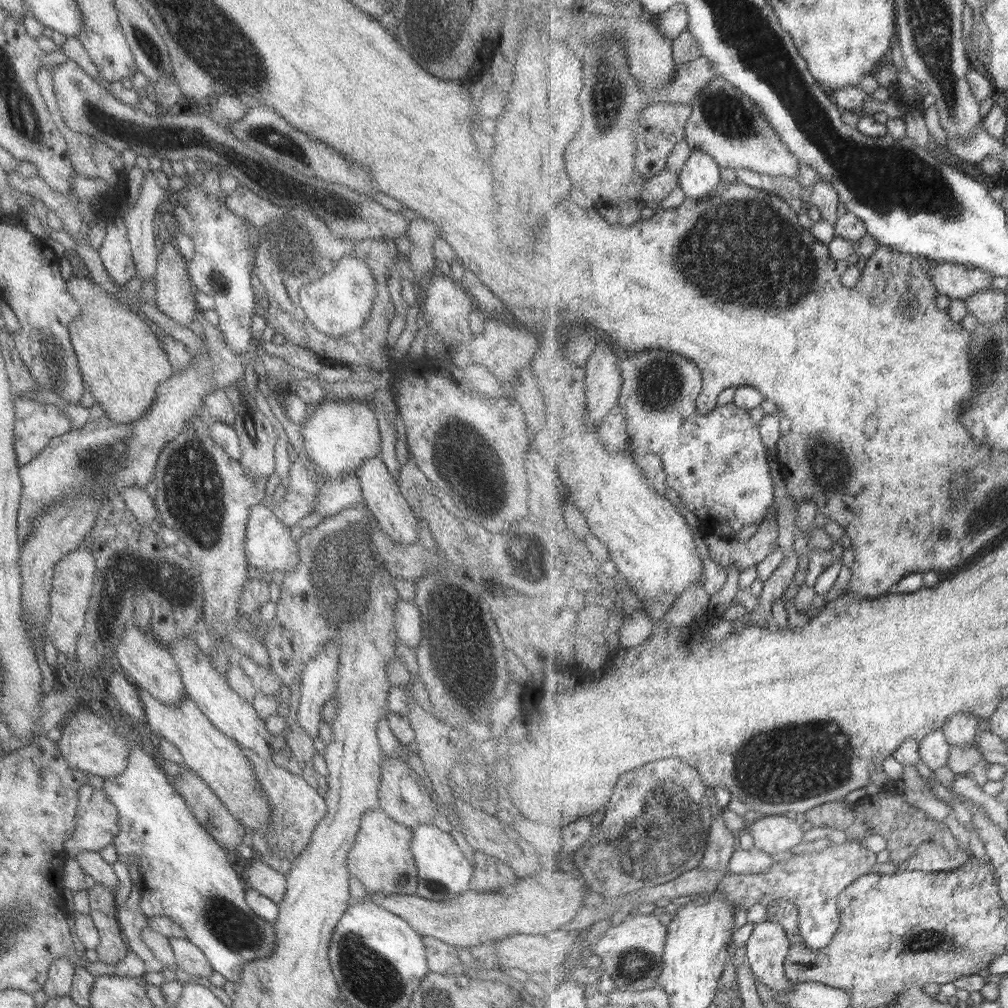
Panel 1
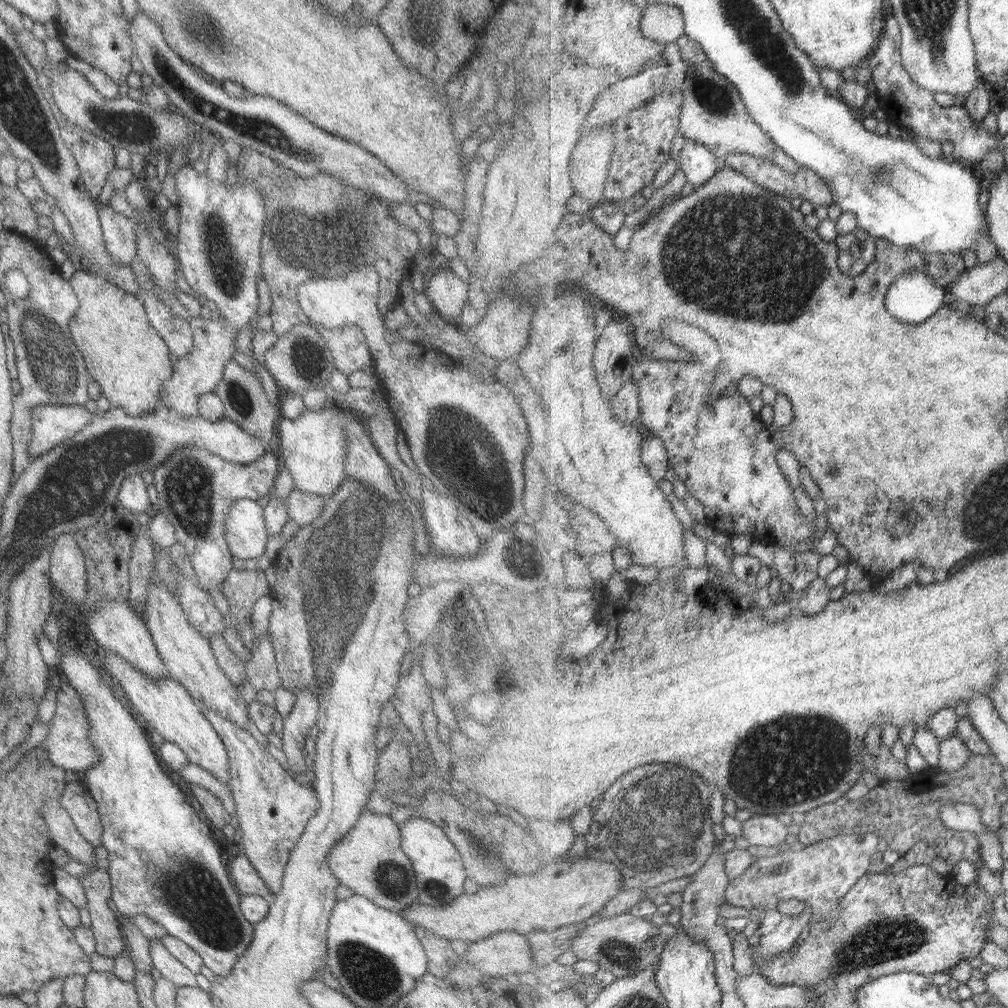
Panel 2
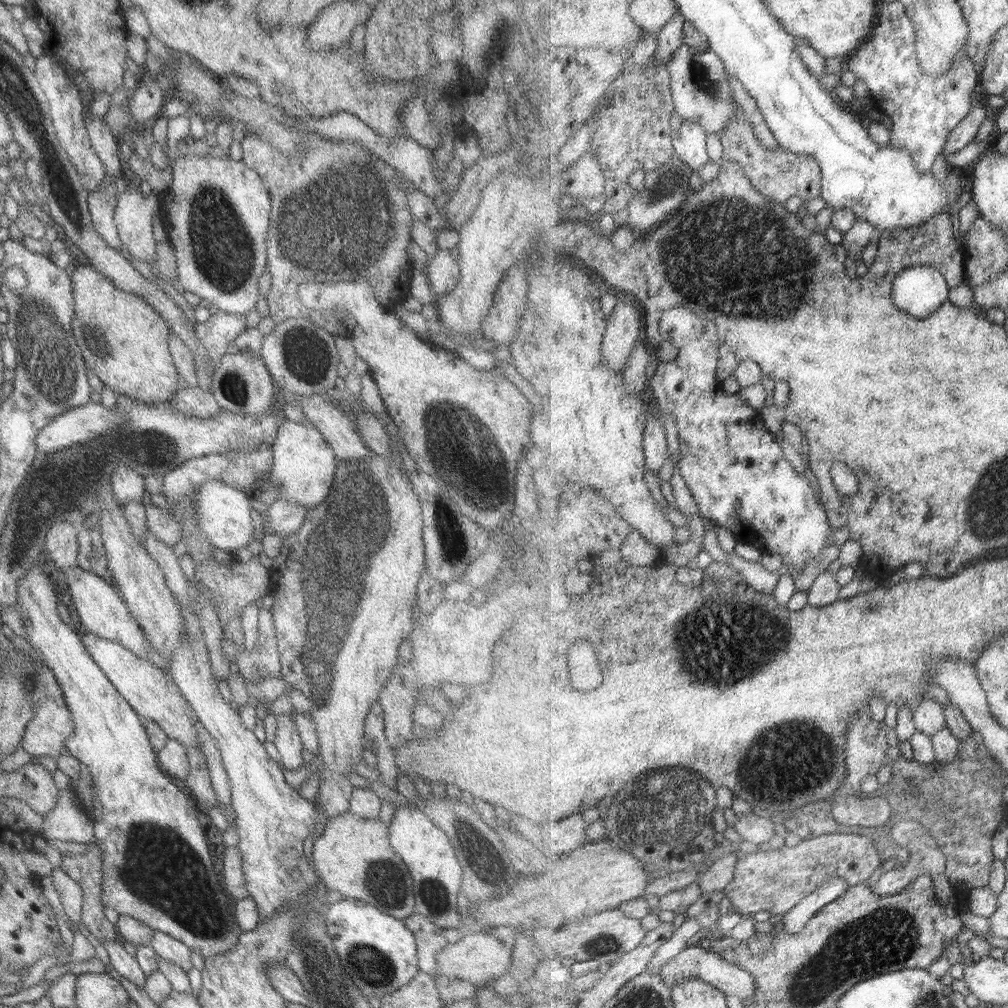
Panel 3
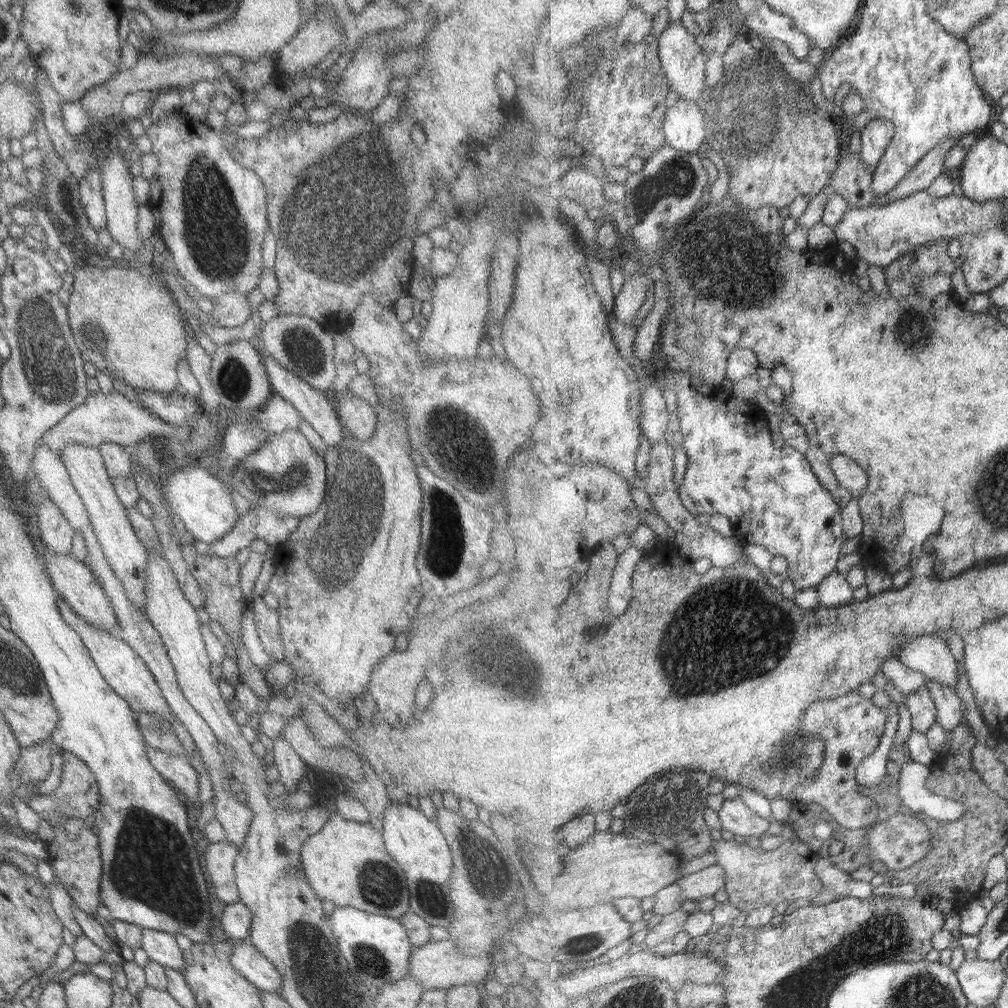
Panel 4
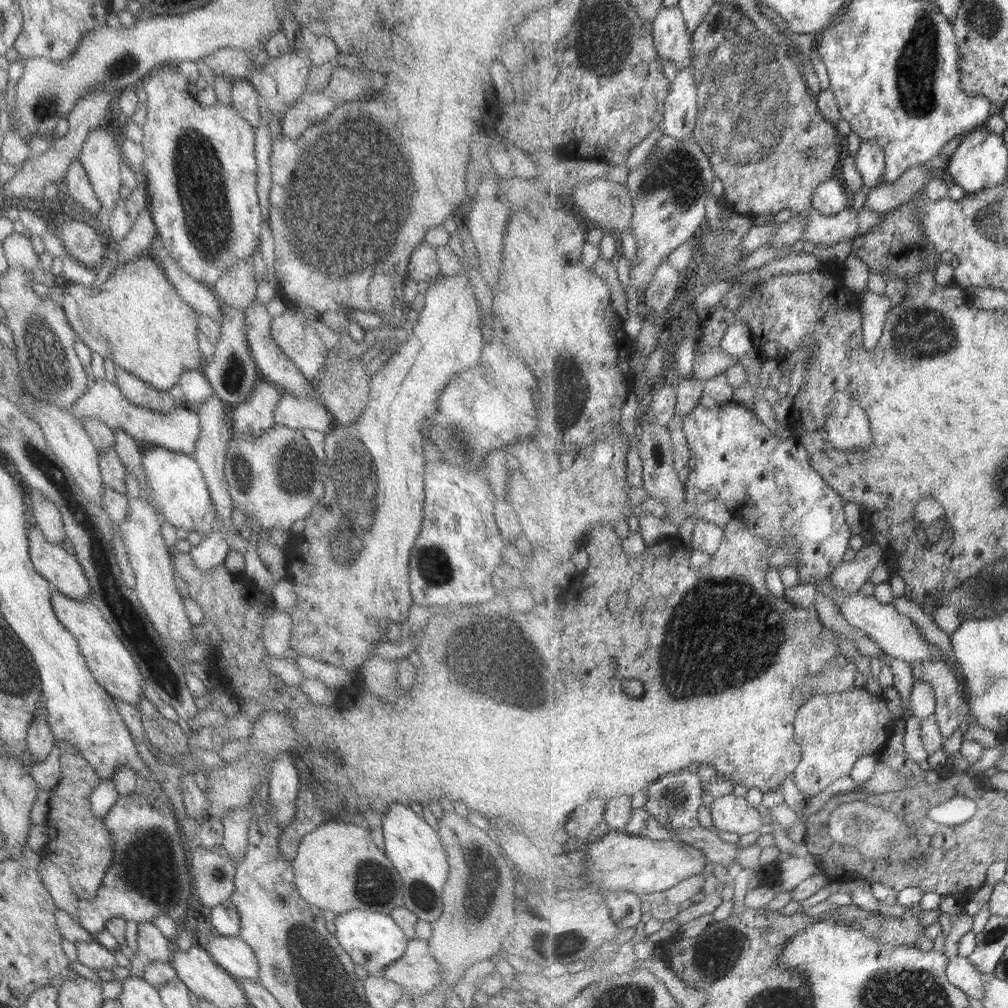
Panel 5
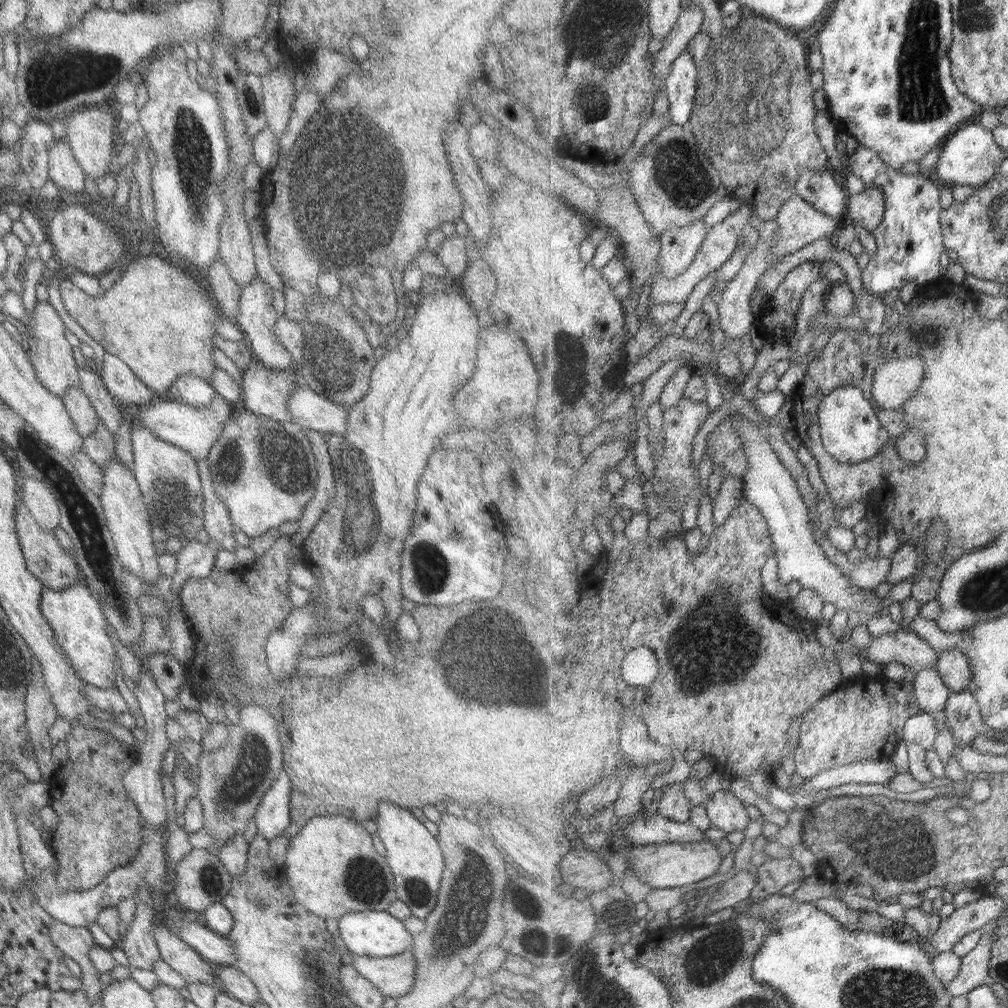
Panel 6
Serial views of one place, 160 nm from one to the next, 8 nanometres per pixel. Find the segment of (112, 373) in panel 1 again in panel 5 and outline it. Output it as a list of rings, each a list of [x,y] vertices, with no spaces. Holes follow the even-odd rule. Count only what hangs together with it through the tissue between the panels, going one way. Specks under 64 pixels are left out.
[[[137,256],[117,267],[99,287],[68,282],[62,291],[61,308],[69,326],[90,352],[109,358],[114,366],[133,374],[141,382],[160,391],[175,386],[183,371],[201,370],[204,362],[195,339],[196,313],[185,304],[165,278],[158,264],[148,256]]]

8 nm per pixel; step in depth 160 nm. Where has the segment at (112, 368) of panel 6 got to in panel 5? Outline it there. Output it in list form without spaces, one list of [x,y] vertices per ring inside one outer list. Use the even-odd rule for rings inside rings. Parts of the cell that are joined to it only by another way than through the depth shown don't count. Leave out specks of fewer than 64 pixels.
[[[118,366],[115,370],[115,384],[121,394],[134,406],[153,410],[165,414],[168,410],[175,409],[182,405],[174,399],[168,391],[160,391],[145,382],[141,382],[133,374],[121,370]]]

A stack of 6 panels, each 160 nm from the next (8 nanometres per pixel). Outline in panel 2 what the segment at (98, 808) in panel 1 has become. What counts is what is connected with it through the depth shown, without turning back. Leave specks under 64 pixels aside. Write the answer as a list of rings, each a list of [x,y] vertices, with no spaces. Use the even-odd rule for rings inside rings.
[[[81,782],[66,783],[59,805],[70,816],[76,831],[92,847],[101,844],[102,826],[97,805]]]

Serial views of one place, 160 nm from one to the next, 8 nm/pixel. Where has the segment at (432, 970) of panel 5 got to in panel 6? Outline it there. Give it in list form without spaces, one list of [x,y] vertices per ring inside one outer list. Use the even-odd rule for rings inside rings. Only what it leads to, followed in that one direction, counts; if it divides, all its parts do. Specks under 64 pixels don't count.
[[[409,949],[392,957],[369,958],[351,955],[351,966],[381,994],[397,998],[412,987],[416,962]]]

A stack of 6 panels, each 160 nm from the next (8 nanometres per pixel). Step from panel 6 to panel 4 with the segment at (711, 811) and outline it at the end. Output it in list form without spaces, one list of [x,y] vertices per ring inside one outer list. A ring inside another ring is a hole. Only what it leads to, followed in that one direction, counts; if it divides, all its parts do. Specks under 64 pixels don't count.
[[[739,797],[726,800],[718,813],[724,830],[739,837],[757,836],[762,838],[771,828],[771,822],[767,818],[757,816]]]

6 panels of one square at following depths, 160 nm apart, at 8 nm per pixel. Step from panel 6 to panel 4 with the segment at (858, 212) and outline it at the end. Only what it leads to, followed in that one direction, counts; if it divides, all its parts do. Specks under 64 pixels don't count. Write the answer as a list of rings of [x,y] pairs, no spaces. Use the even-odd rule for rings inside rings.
[[[947,138],[945,142],[937,146],[935,150],[931,150],[927,157],[923,158],[914,169],[910,171],[899,185],[889,193],[879,196],[880,200],[875,206],[886,205],[896,200],[909,198],[913,194],[927,191],[936,182],[937,178],[944,175],[945,156],[953,150],[953,146],[958,146],[961,138]]]

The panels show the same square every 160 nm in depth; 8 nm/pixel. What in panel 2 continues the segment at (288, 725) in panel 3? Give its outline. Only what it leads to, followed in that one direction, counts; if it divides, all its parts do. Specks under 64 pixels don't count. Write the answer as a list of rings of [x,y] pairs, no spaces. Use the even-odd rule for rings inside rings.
[[[309,688],[294,692],[291,710],[282,717],[281,751],[287,759],[290,771],[305,773],[310,768],[304,763],[304,743],[310,728],[316,724],[317,697]]]

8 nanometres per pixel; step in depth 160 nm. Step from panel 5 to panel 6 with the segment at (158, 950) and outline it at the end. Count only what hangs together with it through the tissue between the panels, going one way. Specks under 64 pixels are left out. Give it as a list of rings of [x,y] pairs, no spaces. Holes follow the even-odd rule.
[[[136,900],[133,921],[126,927],[125,937],[116,945],[125,954],[128,966],[150,970],[151,965],[160,958],[152,935],[154,914],[147,905]]]

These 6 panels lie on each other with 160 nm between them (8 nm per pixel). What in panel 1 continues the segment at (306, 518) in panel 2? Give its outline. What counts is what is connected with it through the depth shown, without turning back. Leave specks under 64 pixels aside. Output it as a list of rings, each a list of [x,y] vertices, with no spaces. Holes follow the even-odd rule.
[[[353,472],[323,482],[316,492],[316,503],[311,513],[328,517],[344,508],[362,502],[361,489]]]

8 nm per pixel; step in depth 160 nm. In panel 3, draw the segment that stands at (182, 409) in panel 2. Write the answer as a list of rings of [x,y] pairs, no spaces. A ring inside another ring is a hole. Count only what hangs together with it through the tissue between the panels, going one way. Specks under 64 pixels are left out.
[[[212,314],[202,325],[194,327],[194,333],[206,350],[208,364],[215,364],[226,353],[228,342],[246,329],[244,315]]]

